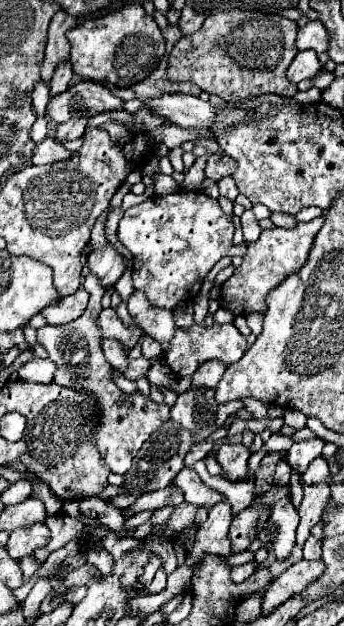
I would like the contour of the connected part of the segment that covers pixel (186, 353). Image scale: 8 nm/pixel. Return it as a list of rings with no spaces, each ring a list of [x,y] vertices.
[[[193,323],[189,329],[175,329],[175,335],[169,343],[169,347],[165,349],[165,363],[171,367],[171,371],[179,377],[191,377],[197,367],[209,359],[217,359],[225,365],[231,365],[235,361],[239,361],[243,357],[243,353],[247,351],[247,341],[245,337],[237,331],[237,327],[233,323],[227,323],[227,325],[211,325],[211,327],[205,327],[205,325],[197,325]]]

